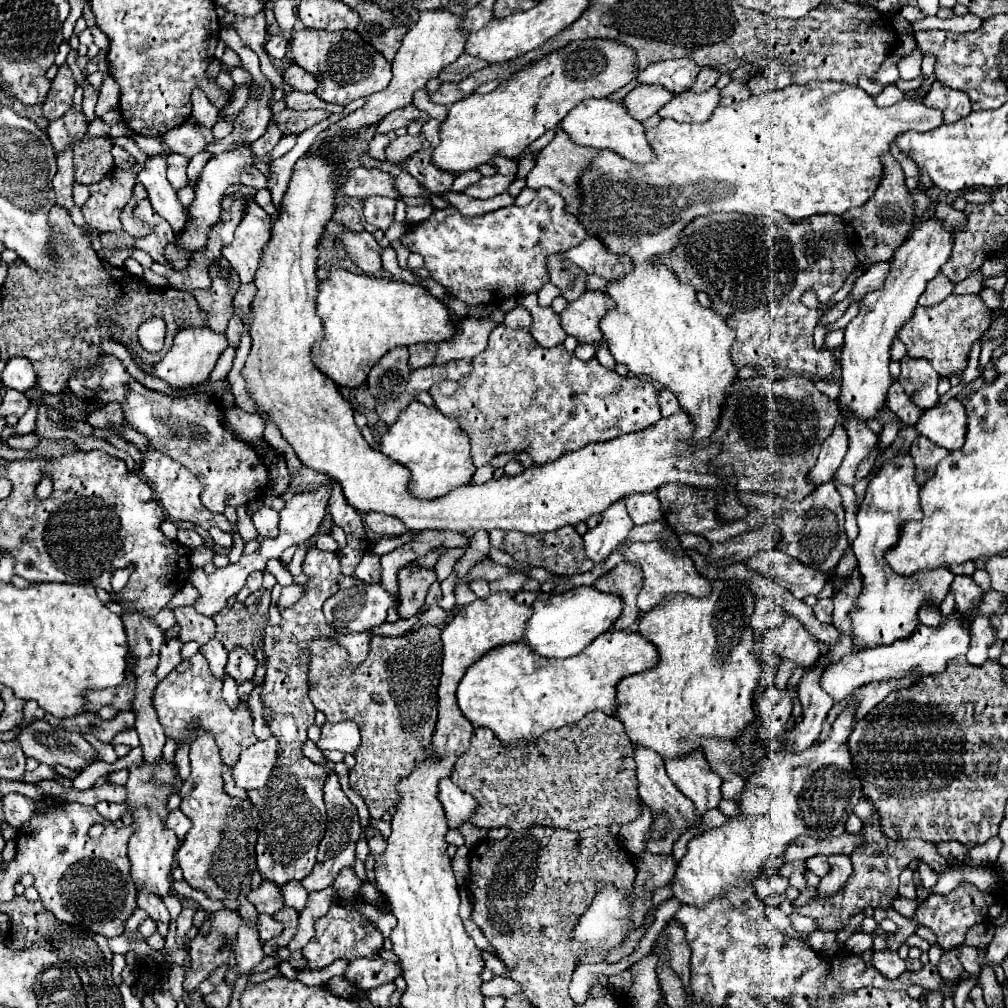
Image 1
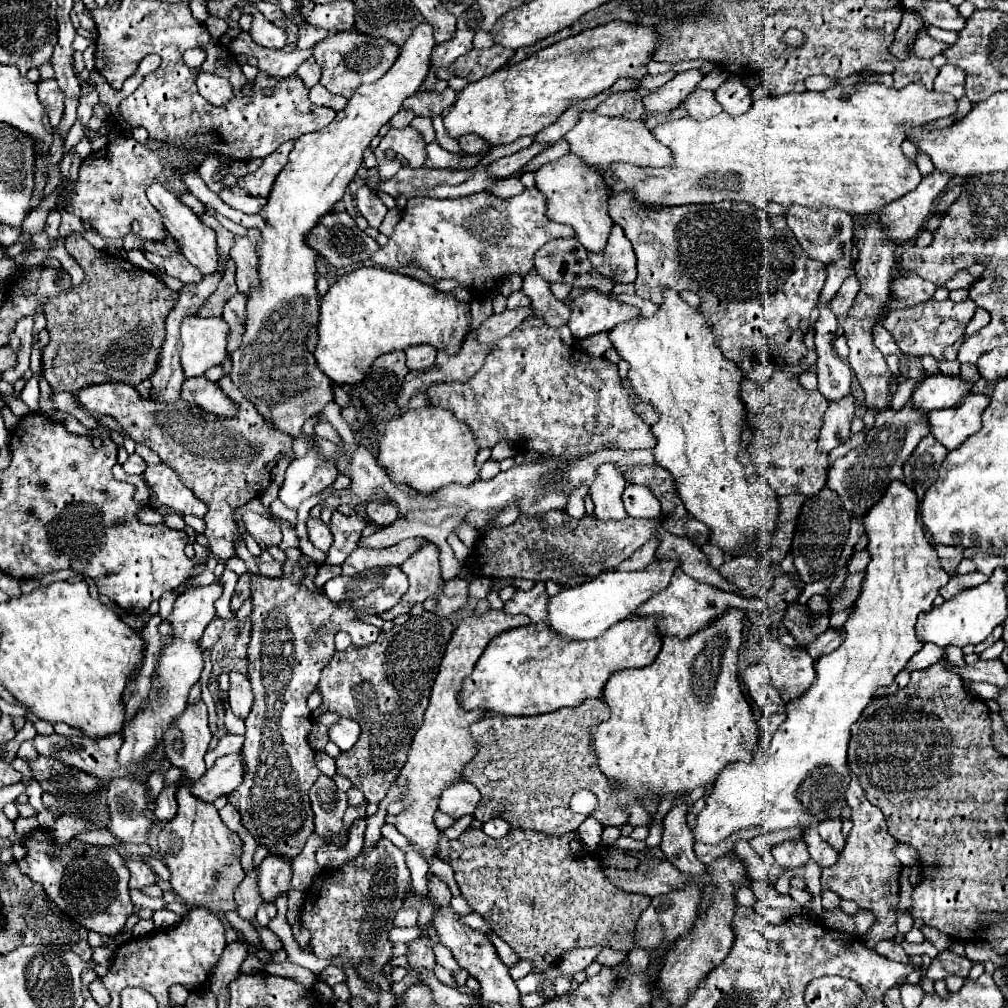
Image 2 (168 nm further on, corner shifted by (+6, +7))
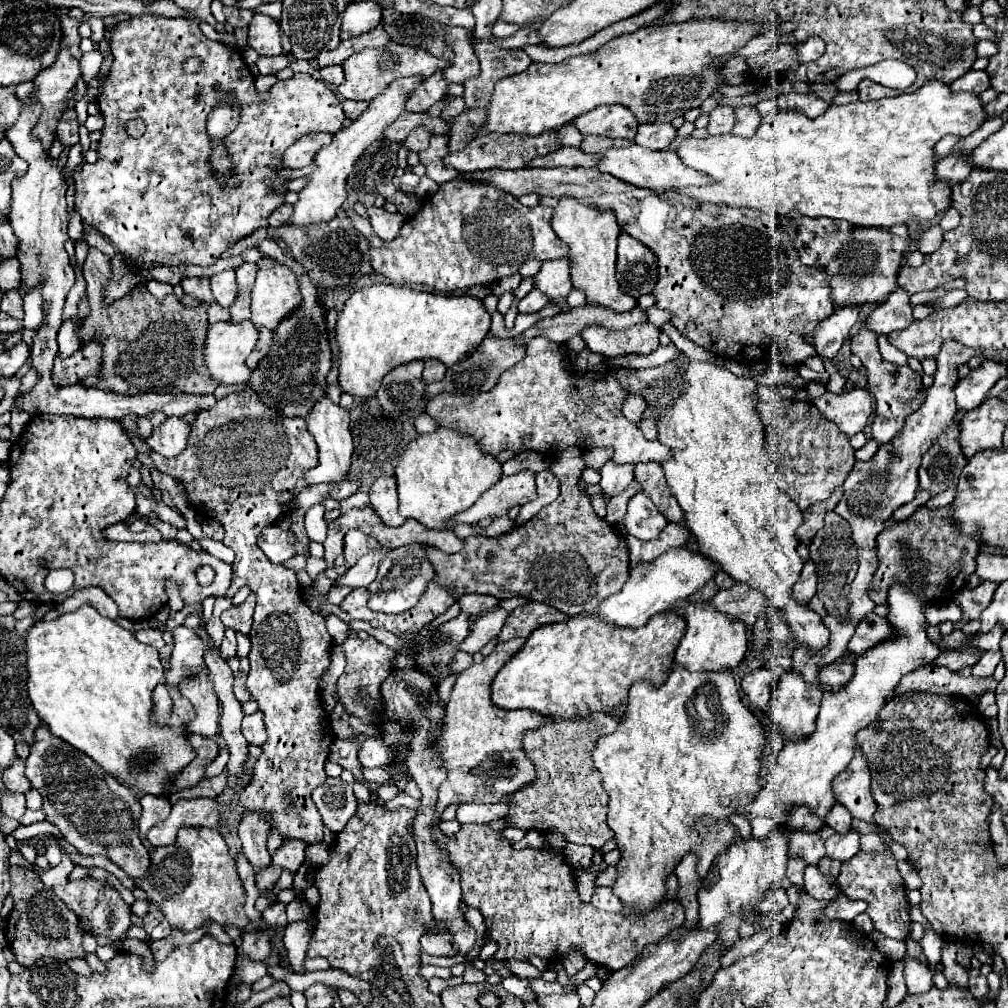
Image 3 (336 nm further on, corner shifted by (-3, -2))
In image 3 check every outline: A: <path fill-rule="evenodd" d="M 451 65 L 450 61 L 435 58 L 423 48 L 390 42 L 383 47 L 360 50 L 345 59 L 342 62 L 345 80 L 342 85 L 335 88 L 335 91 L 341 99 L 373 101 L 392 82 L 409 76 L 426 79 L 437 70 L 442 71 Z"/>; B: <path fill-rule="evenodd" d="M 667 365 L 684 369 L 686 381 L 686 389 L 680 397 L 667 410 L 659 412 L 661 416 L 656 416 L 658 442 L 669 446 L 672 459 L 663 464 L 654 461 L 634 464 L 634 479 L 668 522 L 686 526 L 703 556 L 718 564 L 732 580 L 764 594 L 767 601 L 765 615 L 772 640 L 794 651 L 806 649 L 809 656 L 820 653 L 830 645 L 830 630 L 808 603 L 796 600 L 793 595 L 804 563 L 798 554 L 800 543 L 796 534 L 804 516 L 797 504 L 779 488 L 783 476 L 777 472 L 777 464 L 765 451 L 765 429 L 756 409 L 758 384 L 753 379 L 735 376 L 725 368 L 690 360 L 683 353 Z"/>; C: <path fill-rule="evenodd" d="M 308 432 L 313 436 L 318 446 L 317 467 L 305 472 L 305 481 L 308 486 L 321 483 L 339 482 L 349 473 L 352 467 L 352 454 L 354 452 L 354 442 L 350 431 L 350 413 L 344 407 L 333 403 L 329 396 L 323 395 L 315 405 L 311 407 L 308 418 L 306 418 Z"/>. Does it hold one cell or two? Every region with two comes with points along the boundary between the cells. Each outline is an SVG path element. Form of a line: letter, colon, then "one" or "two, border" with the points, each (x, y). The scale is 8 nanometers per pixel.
A: one
B: two, border (662, 464), (661, 467), (666, 484), (682, 510), (682, 518), (686, 525)
C: one

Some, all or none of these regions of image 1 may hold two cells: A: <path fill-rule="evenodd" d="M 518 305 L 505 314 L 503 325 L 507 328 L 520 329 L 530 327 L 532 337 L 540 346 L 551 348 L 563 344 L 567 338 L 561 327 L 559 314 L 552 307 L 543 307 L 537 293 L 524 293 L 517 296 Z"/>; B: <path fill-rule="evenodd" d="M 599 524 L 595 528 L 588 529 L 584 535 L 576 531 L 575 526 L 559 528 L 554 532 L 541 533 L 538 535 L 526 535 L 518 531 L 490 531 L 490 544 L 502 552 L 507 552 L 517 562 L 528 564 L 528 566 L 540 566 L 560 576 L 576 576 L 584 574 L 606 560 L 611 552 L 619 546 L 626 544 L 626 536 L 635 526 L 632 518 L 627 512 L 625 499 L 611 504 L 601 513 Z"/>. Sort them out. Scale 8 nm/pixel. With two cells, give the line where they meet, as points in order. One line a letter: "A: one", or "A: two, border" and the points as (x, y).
A: two, border (518, 303), (531, 316), (530, 327)
B: two, border (583, 535), (584, 551), (595, 563)

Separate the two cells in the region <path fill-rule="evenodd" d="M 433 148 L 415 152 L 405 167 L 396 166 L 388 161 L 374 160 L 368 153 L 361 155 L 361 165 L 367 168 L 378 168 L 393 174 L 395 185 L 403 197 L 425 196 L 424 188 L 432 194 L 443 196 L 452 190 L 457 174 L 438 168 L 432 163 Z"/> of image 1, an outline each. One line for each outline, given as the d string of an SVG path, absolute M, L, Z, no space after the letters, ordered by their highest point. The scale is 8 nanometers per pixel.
M433 148L415 152L409 160L405 161L405 172L418 180L423 188L430 190L432 194L443 196L452 190L457 174L438 168L432 163Z
M368 153L361 155L361 165L367 168L378 168L382 171L386 171L393 174L395 177L395 185L403 197L416 197L425 196L427 193L423 190L423 186L420 185L418 180L414 179L409 172L405 172L405 167L396 166L388 161L374 160Z

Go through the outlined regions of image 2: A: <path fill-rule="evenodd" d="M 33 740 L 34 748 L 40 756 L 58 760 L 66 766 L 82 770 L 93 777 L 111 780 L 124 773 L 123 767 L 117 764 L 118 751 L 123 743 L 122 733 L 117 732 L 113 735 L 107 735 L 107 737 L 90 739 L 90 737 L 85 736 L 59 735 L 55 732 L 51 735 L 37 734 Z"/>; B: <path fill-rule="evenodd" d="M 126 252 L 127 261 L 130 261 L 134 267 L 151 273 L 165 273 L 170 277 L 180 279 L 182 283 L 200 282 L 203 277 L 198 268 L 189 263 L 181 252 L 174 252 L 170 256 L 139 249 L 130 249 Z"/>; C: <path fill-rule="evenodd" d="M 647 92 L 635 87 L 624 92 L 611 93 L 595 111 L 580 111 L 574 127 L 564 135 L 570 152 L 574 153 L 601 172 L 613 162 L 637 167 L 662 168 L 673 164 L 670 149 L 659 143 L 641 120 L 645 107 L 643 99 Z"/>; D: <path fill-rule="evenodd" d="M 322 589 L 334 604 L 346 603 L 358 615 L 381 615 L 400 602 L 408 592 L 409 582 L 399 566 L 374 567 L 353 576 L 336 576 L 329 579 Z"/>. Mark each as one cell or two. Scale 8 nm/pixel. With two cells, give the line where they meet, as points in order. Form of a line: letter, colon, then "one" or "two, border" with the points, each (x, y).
A: one
B: two, border (143, 251), (143, 256), (158, 273)
C: two, border (595, 112), (610, 116), (624, 116), (629, 119), (640, 119)
D: one

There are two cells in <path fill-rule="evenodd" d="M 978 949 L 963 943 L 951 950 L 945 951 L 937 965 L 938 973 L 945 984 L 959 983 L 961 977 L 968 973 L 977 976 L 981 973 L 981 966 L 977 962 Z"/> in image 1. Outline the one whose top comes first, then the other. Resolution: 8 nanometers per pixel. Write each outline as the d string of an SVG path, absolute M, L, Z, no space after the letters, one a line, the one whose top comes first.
M963 943L961 946L957 946L958 960L960 960L961 967L964 967L965 973L969 976L977 976L981 973L981 966L977 962L978 949L969 946L969 944Z
M957 946L945 951L939 962L937 965L938 973L940 973L943 982L945 984L958 984L965 971L964 967L961 967L960 960L958 960Z

